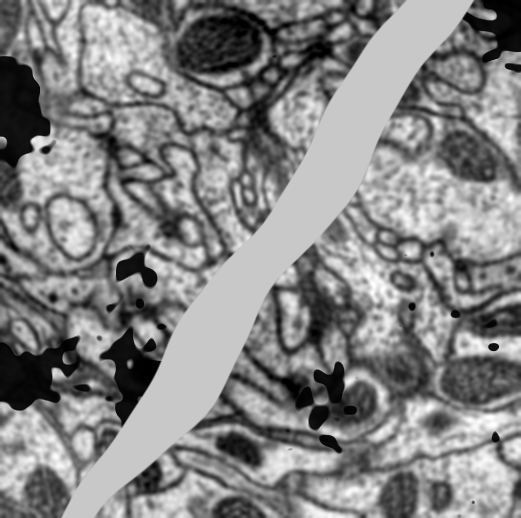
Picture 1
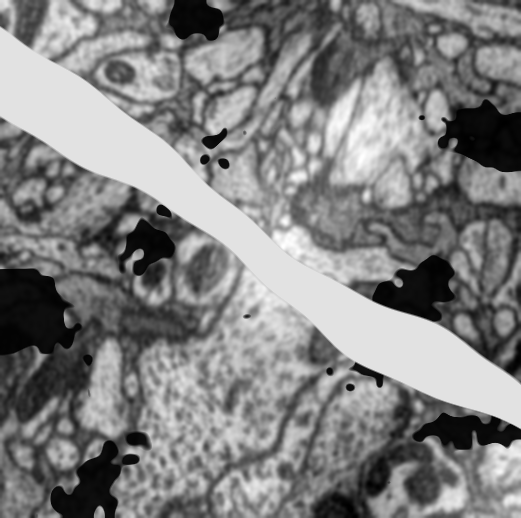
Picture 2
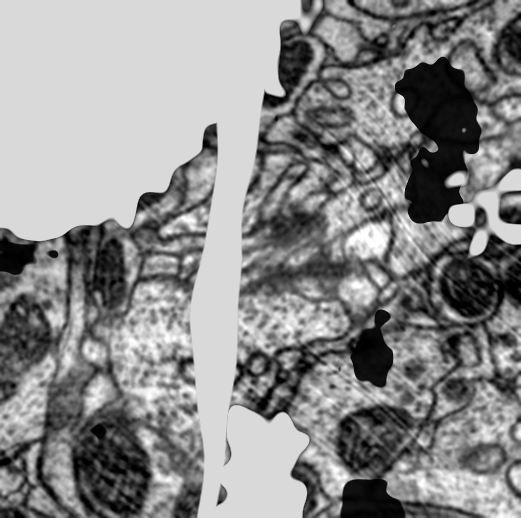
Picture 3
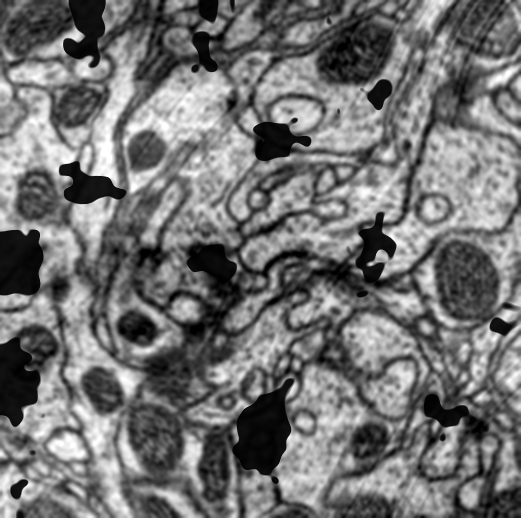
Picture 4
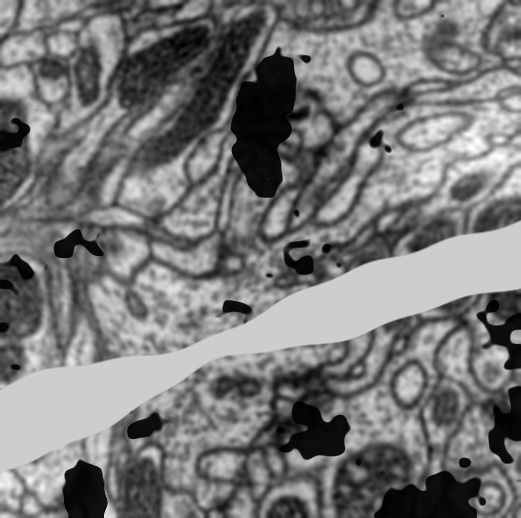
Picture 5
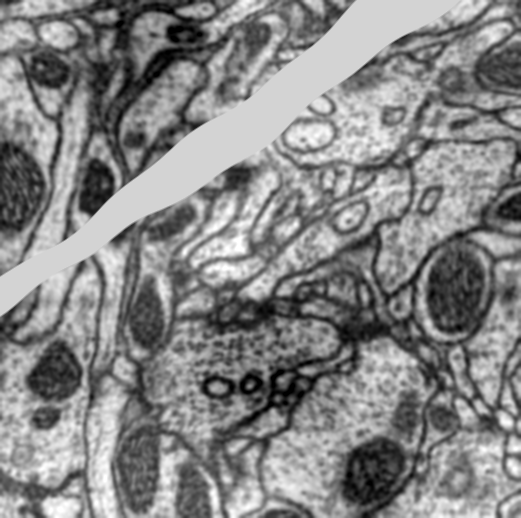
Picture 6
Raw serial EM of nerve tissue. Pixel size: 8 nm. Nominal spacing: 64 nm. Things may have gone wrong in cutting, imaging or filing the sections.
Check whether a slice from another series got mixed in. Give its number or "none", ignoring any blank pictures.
2

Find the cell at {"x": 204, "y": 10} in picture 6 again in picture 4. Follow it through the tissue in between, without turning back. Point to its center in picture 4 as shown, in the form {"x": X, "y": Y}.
{"x": 214, "y": 27}

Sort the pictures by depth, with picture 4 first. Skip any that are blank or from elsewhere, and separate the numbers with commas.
4, 1, 6, 3, 5

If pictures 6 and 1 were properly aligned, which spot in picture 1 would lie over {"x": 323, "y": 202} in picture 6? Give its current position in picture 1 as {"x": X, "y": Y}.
{"x": 167, "y": 190}

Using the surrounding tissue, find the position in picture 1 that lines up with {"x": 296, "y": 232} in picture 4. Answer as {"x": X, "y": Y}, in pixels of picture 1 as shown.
{"x": 216, "y": 189}

